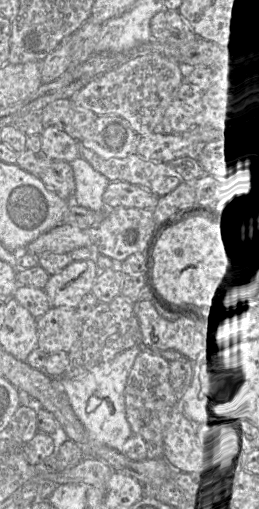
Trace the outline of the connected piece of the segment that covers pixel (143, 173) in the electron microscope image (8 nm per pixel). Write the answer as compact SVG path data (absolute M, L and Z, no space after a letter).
M77 141L79 155L110 181L125 181L139 185L158 197L172 192L182 178L170 163L148 160L137 153L124 158L103 158Z

